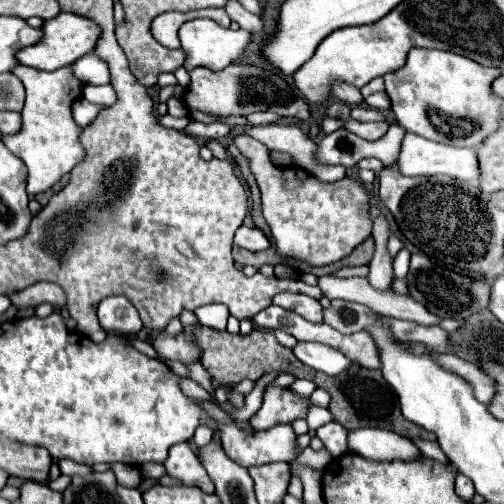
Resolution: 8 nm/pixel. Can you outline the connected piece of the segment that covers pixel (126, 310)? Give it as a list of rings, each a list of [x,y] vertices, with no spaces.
[[[125,296],[105,298],[97,306],[97,318],[107,334],[115,332],[121,336],[135,336],[143,326],[139,312]]]

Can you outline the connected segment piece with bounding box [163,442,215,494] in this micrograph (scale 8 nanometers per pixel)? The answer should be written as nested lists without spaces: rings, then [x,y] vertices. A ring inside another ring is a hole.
[[[187,442],[183,444],[175,444],[169,450],[167,460],[163,462],[167,476],[179,480],[185,486],[195,486],[201,488],[207,494],[213,494],[213,484],[205,472],[205,468],[201,466],[197,454],[191,450],[191,446]]]

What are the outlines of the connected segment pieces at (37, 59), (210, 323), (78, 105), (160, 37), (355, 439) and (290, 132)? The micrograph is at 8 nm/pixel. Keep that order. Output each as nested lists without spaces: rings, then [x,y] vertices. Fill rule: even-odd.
[[[61,12],[59,16],[55,16],[51,20],[45,20],[43,26],[41,26],[41,32],[43,32],[43,40],[39,40],[39,44],[21,48],[17,52],[17,60],[23,66],[39,68],[39,70],[45,70],[45,72],[47,70],[57,70],[57,68],[63,68],[63,66],[71,66],[81,56],[89,54],[95,48],[95,42],[101,34],[101,30],[95,22],[91,22],[83,16],[67,14],[67,12]]]
[[[207,304],[195,310],[195,316],[199,318],[199,322],[207,328],[215,328],[215,330],[225,330],[227,326],[227,318],[229,318],[229,310],[225,304]]]
[[[83,96],[75,100],[75,106],[71,106],[71,112],[73,112],[79,126],[91,124],[95,120],[95,116],[99,114],[99,110],[101,110],[101,106],[95,106],[95,104],[87,102]]]
[[[195,10],[195,12],[169,12],[169,14],[161,14],[153,20],[153,26],[151,26],[151,32],[155,36],[157,42],[161,42],[163,46],[167,48],[179,48],[179,38],[177,38],[177,32],[181,28],[183,22],[187,20],[195,20],[195,18],[213,18],[211,12],[205,12],[205,10]]]
[[[360,428],[349,432],[349,452],[375,462],[415,462],[423,460],[421,450],[408,438],[380,428]]]
[[[267,124],[267,126],[245,126],[245,134],[263,142],[271,152],[279,150],[293,158],[295,166],[311,172],[321,182],[335,182],[345,178],[343,166],[319,164],[315,160],[317,144],[301,132],[299,126],[283,126],[283,124]]]

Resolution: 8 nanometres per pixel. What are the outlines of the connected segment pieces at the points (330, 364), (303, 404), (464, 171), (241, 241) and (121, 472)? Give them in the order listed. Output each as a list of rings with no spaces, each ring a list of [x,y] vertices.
[[[297,342],[293,354],[309,368],[317,368],[327,376],[339,376],[339,372],[347,372],[351,364],[357,364],[347,356],[343,356],[339,350],[317,342]]]
[[[265,388],[263,406],[251,418],[255,430],[267,430],[275,424],[291,424],[297,418],[305,418],[309,400],[297,398],[289,388]]]
[[[405,134],[403,142],[401,142],[401,152],[397,156],[397,168],[403,176],[451,176],[455,180],[459,180],[468,185],[468,187],[476,188],[480,184],[479,168],[477,168],[477,156],[473,148],[455,148],[455,146],[447,146],[447,144],[439,144],[439,142],[431,142],[425,140],[417,134]]]
[[[241,226],[237,228],[235,232],[235,240],[233,240],[233,246],[239,246],[239,248],[245,248],[245,250],[265,250],[269,248],[269,240],[265,238],[265,234],[259,230],[259,228],[247,228],[247,226]]]
[[[115,462],[115,464],[111,464],[111,470],[115,472],[117,482],[123,484],[123,486],[129,486],[129,488],[137,488],[141,484],[141,480],[143,480],[139,468],[135,468],[135,466]]]

